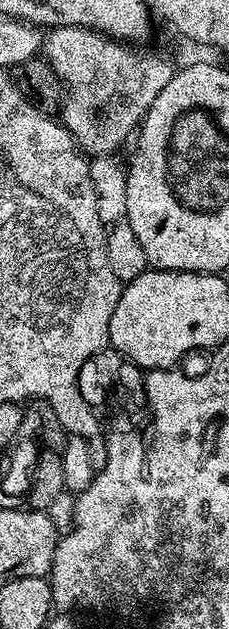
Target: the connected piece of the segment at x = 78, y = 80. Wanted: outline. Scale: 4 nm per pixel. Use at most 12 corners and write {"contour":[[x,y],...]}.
{"contour":[[61,25],[44,59],[68,87],[61,124],[87,158],[115,154],[175,66]]}

